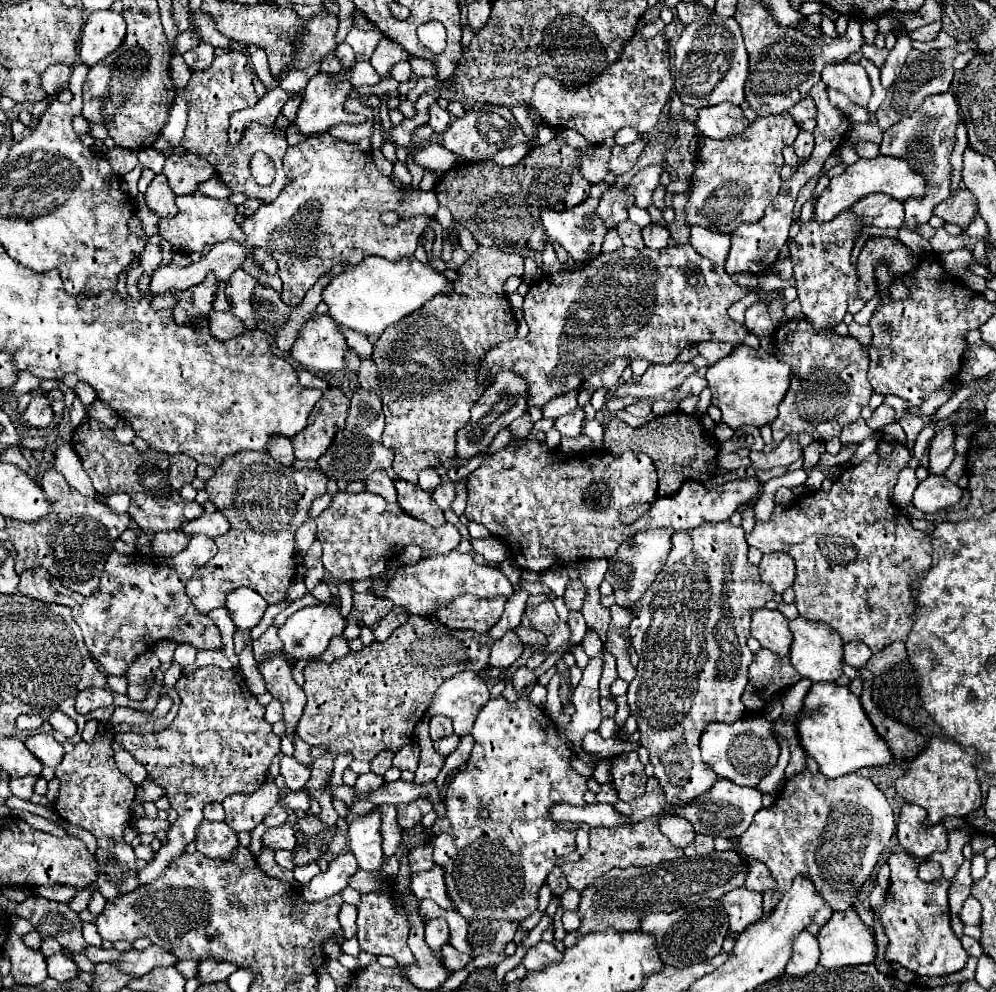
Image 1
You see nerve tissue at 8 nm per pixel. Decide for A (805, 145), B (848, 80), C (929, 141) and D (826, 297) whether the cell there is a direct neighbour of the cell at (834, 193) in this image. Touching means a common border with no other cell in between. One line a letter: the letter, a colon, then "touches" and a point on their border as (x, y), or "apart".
A: apart
B: apart
C: touches (914, 170)
D: touches (830, 219)

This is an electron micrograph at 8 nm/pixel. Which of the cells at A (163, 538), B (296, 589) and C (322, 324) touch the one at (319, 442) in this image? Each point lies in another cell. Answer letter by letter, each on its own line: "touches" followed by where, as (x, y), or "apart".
A: apart
B: apart
C: touches (309, 370)

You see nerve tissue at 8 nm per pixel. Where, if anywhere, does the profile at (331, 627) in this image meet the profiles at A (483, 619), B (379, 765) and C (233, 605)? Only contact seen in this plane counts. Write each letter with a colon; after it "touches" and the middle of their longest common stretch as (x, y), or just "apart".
A: apart
B: apart
C: apart

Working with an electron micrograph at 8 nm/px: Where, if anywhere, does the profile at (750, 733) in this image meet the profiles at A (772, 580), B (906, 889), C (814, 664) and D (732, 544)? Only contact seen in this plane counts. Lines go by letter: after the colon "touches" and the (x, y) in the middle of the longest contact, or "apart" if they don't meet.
A: apart
B: apart
C: apart
D: touches (699, 740)

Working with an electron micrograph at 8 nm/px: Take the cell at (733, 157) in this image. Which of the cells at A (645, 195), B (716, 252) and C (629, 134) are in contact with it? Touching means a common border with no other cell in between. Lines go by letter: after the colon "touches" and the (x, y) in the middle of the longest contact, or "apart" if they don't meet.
A: apart
B: touches (710, 229)
C: apart

